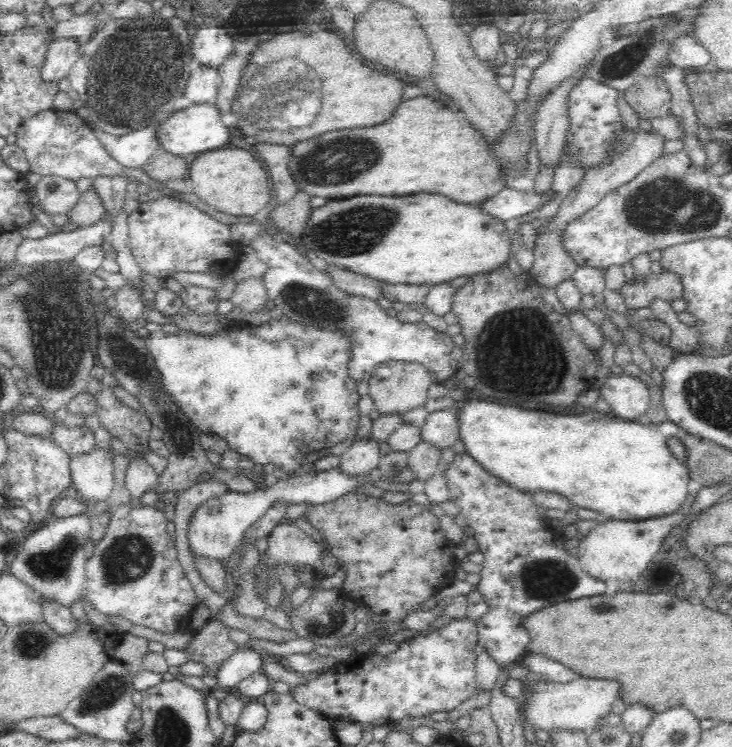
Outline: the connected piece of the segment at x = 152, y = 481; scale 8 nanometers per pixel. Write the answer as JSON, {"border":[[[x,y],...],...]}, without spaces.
{"border":[[[139,454],[131,456],[127,464],[124,487],[132,496],[132,500],[140,499],[146,492],[155,488],[159,475],[146,463]]]}

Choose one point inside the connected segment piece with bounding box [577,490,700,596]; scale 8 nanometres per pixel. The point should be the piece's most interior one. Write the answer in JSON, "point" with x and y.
{"point":[617,551]}

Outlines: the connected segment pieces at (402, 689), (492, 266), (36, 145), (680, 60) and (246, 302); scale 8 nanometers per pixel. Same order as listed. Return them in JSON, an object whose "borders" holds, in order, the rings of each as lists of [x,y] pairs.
{"borders":[[[[466,618],[454,619],[428,635],[402,641],[396,651],[385,656],[372,650],[353,654],[289,692],[299,704],[316,709],[326,718],[348,719],[368,726],[428,717],[435,712],[448,713],[477,690],[474,664],[477,647],[476,623]]],[[[416,192],[416,194],[404,194],[404,196],[368,196],[368,194],[359,194],[341,199],[329,199],[326,204],[318,208],[313,208],[308,222],[300,236],[302,244],[307,250],[311,250],[328,265],[344,267],[356,274],[372,277],[378,281],[388,281],[392,284],[425,284],[436,285],[440,282],[448,282],[458,276],[484,275],[486,272],[498,269],[506,265],[507,260],[514,254],[512,250],[512,232],[506,230],[505,220],[490,215],[480,207],[480,204],[460,204],[458,201],[442,194],[428,194],[428,192]]],[[[52,108],[27,118],[17,130],[16,145],[24,150],[29,171],[39,176],[58,175],[76,181],[84,177],[126,175],[123,166],[107,153],[93,129],[74,110]]],[[[692,36],[676,37],[669,46],[667,62],[680,69],[692,69],[710,63],[711,54]]],[[[250,277],[237,282],[230,300],[246,313],[264,311],[270,307],[263,277]]]]}

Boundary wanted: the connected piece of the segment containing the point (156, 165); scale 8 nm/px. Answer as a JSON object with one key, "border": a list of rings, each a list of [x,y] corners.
{"border":[[[159,150],[142,166],[147,175],[159,182],[181,178],[188,171],[190,158],[181,157],[176,153]]]}

